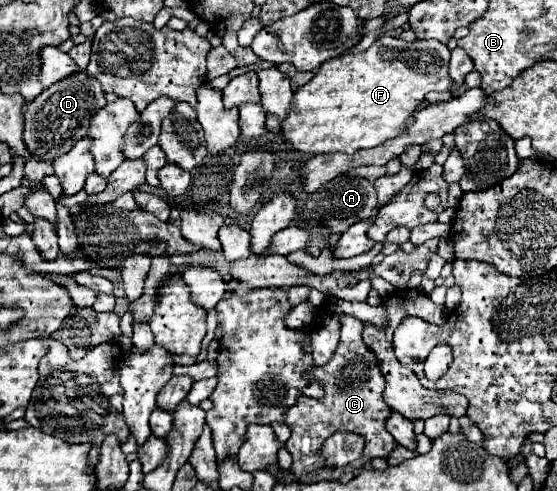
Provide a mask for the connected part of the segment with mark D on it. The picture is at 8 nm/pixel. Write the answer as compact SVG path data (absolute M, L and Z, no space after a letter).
M77 72L59 84L45 88L25 110L25 128L23 140L29 154L37 160L57 160L59 156L67 154L73 144L87 136L87 124L91 122L93 112L103 108L105 94L101 92L101 84L91 80L87 72Z

